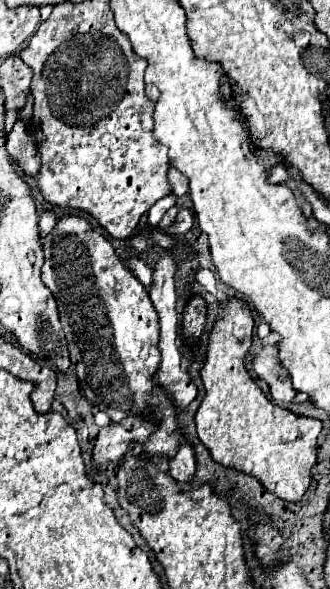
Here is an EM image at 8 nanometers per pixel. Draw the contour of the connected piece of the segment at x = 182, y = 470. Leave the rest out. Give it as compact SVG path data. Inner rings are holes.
M181 439L179 441L179 449L177 453L167 459L167 467L169 467L169 473L177 479L177 481L189 481L195 473L195 453L193 453L193 447Z

